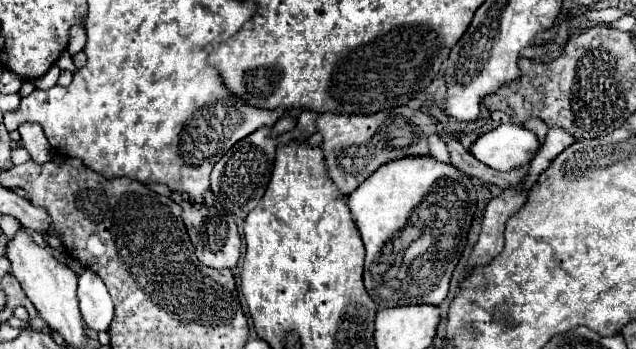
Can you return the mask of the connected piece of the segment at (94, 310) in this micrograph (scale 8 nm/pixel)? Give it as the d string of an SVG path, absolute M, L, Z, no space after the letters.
M85 271L79 275L79 305L81 315L89 329L107 331L113 319L113 301L105 287L105 283L93 271Z

